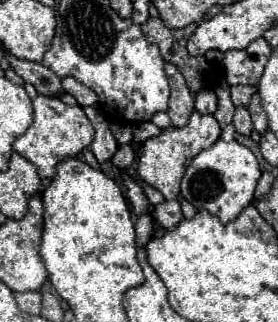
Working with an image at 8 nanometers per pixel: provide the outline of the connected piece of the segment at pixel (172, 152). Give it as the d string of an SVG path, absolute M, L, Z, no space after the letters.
M194 111L188 119L188 125L184 125L180 129L168 127L158 137L150 137L148 141L144 141L142 155L140 155L140 161L138 161L140 179L146 185L162 191L162 195L166 199L176 199L178 193L180 193L180 181L182 181L182 175L184 175L188 163L200 151L210 147L218 137L220 137L220 125L216 123L216 117L214 115L202 115L202 113Z

